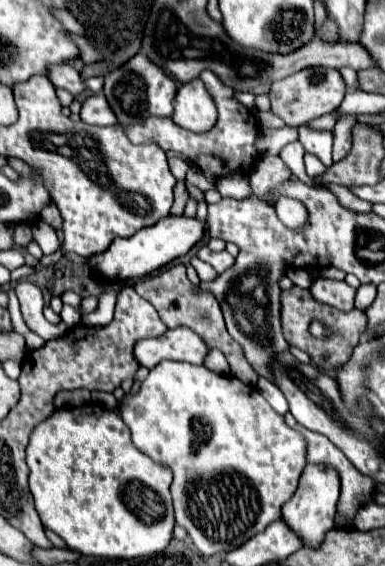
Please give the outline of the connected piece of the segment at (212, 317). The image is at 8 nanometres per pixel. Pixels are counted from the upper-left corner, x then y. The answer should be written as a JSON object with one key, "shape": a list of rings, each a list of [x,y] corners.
{"shape":[[[174,265],[174,267],[162,271],[162,273],[154,275],[154,277],[146,277],[146,279],[138,281],[134,285],[134,289],[136,289],[136,293],[140,297],[144,297],[146,301],[150,301],[154,305],[154,309],[158,311],[160,319],[166,323],[168,329],[174,329],[174,327],[180,327],[180,325],[192,329],[194,333],[198,333],[206,341],[208,347],[220,349],[226,355],[226,361],[228,361],[230,371],[232,371],[234,377],[238,377],[240,381],[246,381],[248,385],[256,385],[258,373],[246,361],[246,357],[242,353],[242,347],[236,345],[236,341],[228,335],[218,301],[210,293],[198,293],[198,287],[188,281],[184,265]]]}

